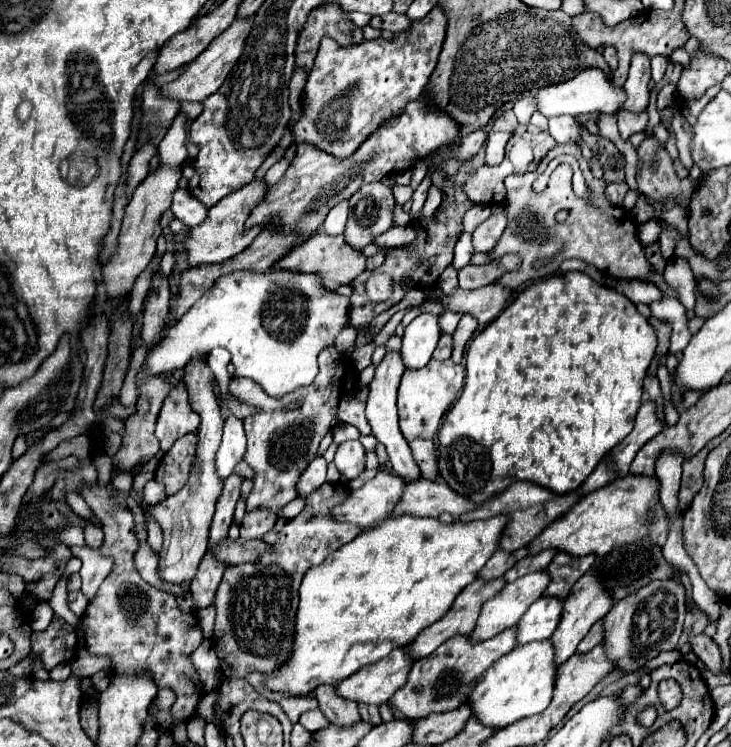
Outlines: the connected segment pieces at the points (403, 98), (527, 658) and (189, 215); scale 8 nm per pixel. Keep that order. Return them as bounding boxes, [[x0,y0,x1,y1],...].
[[293,7,445,159],[467,641,557,729],[171,189,207,227]]

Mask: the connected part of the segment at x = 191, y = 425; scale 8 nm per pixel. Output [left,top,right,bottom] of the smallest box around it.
[155,383,201,453]

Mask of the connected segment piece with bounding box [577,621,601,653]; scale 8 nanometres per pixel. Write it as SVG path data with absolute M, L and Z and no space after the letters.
M597 621L591 629L589 629L589 633L583 637L583 641L579 643L579 647L577 647L577 653L589 653L595 645L599 645L601 643L601 621Z

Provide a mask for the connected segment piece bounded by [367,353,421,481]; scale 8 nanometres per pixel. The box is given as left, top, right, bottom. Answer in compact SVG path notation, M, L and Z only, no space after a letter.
M387 353L385 359L377 365L377 371L375 371L375 377L369 385L369 399L367 399L367 419L373 427L373 435L377 437L377 441L381 441L385 447L387 447L387 455L389 455L389 461L395 469L395 473L399 473L405 481L413 481L413 479L419 479L421 473L417 469L417 463L413 461L411 453L409 453L409 445L399 429L399 423L397 423L397 405L395 405L395 399L397 399L397 387L399 387L399 381L401 381L401 375L403 375L403 365L401 365L401 355L399 353Z

